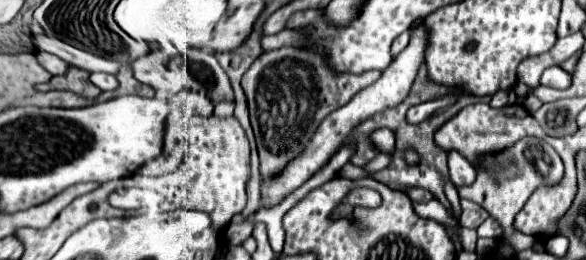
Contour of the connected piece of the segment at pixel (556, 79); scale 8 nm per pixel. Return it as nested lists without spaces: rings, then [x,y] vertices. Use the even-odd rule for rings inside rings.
[[[552,66],[552,68],[544,70],[544,74],[540,76],[540,84],[550,86],[550,88],[568,88],[570,86],[570,74],[558,66]]]

